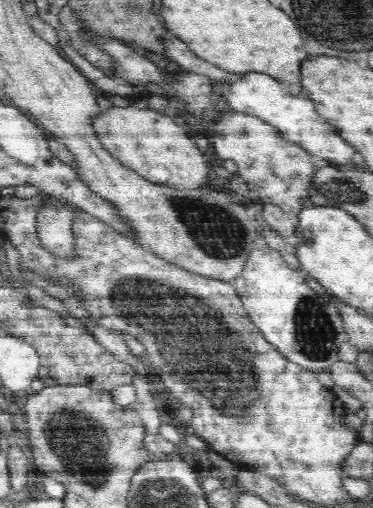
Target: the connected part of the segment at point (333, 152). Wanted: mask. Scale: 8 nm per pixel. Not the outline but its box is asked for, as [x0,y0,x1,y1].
[223,70,355,164]

